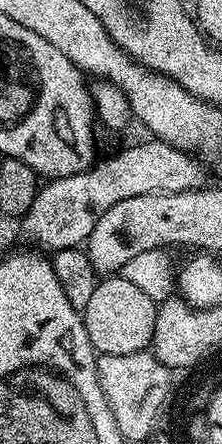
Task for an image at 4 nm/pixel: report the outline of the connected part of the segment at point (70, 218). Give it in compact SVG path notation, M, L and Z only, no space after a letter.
M148 140L141 141L106 161L98 160L87 173L46 180L37 190L35 203L31 203L31 207L19 221L26 239L33 244L30 246L50 254L84 246L91 231L95 231L95 223L99 223L99 215L115 207L115 203L132 199L135 195L187 191L202 188L206 184L205 169L196 156L177 149L166 141Z

